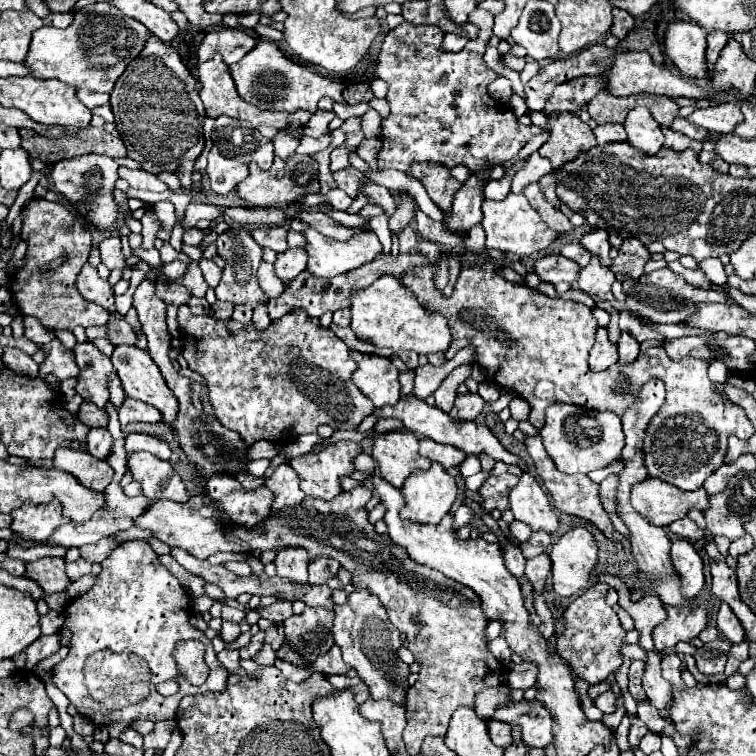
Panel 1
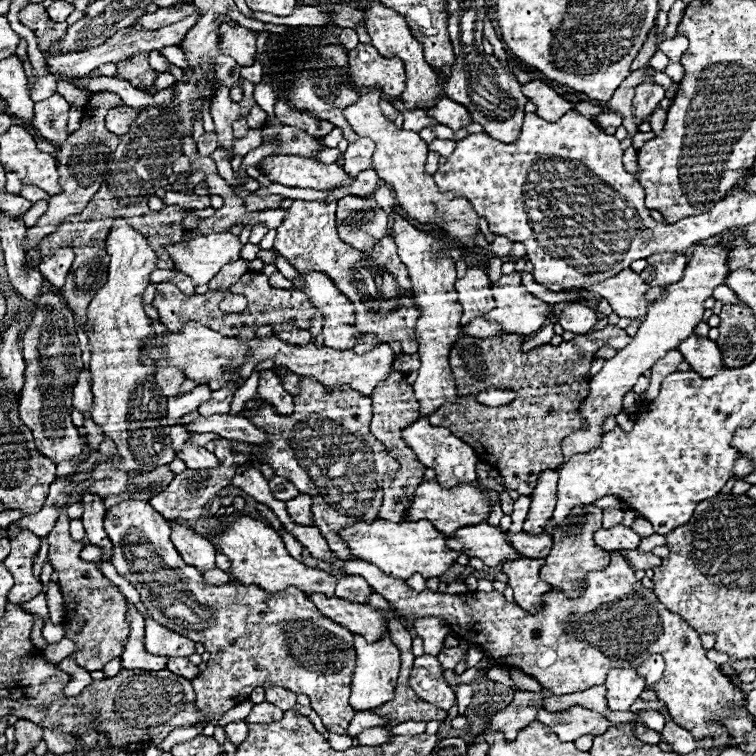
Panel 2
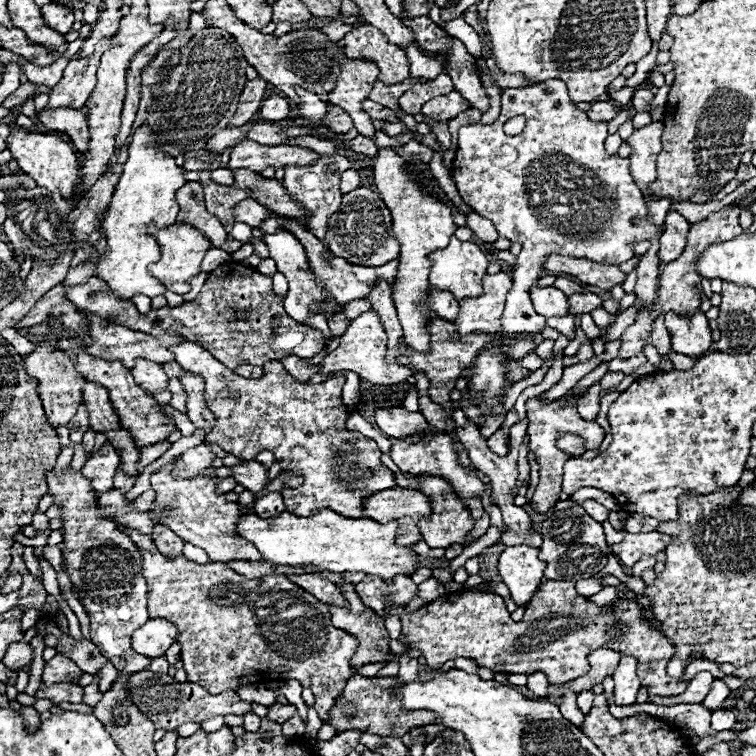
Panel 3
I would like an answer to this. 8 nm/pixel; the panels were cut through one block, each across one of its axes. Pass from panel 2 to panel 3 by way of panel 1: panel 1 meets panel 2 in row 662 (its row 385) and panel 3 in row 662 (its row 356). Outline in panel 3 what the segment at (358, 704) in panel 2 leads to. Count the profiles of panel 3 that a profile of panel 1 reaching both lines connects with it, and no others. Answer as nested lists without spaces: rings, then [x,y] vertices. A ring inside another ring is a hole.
[[[344,584],[342,594],[346,596],[350,608],[330,608],[332,624],[346,630],[350,636],[358,640],[358,650],[352,658],[352,666],[360,668],[364,664],[388,662],[392,652],[388,648],[390,636],[384,628],[384,620],[374,614],[374,610],[366,608],[360,598],[354,594],[354,586]]]

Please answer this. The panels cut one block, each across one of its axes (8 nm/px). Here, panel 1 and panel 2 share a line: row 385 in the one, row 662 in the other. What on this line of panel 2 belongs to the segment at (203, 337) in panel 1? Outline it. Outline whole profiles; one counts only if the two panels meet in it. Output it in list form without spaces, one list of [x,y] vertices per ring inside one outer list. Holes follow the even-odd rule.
[[[126,500],[112,506],[106,512],[104,528],[112,540],[112,564],[116,566],[118,574],[122,574],[138,590],[140,602],[150,612],[150,618],[194,642],[202,642],[206,652],[210,652],[206,670],[192,680],[196,706],[206,710],[204,720],[242,704],[248,700],[254,688],[282,686],[294,694],[306,694],[330,734],[346,734],[346,728],[354,716],[348,702],[354,668],[354,634],[350,630],[318,612],[314,602],[310,602],[310,598],[294,586],[280,592],[266,592],[256,584],[246,586],[236,580],[222,586],[206,584],[202,572],[188,566],[170,542],[170,524],[166,518],[144,500]]]

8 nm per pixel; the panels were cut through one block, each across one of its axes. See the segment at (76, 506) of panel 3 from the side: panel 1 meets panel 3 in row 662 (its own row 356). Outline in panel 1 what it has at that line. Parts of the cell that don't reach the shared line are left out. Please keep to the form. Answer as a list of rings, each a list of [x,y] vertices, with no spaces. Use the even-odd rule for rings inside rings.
[[[116,346],[114,354],[112,354],[112,364],[122,380],[122,386],[124,386],[124,392],[128,398],[136,398],[136,400],[142,400],[142,402],[158,408],[160,414],[164,416],[162,420],[166,424],[174,424],[174,420],[178,416],[178,398],[174,398],[174,394],[170,394],[170,388],[166,386],[158,366],[146,354],[146,350],[140,350],[136,346]]]

